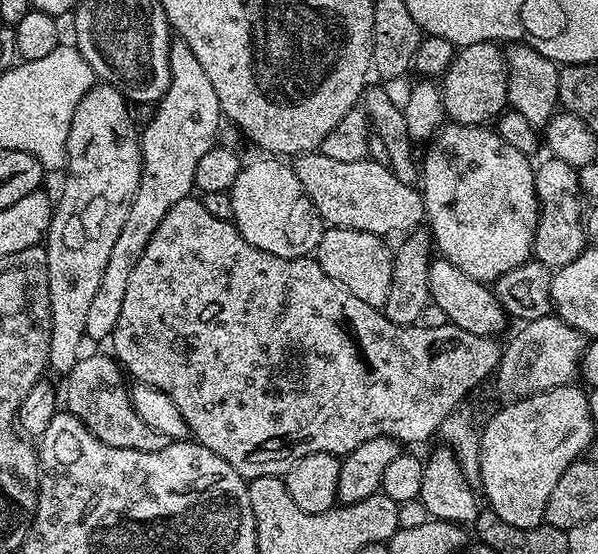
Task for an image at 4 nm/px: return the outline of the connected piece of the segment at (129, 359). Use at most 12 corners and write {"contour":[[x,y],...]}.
{"contour":[[177,200],[110,349],[244,480],[434,439],[501,346]]}

